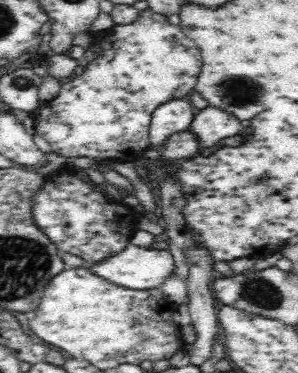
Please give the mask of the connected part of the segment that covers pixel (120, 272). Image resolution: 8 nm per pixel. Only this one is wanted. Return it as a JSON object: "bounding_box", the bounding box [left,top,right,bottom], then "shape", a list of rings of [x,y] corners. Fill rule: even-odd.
{"bounding_box":[85,242,174,290],"shape":[[[128,242],[124,248],[118,252],[111,253],[110,256],[103,257],[102,260],[94,260],[85,263],[88,271],[112,284],[118,284],[132,290],[148,290],[159,286],[160,282],[174,270],[172,255],[168,249],[158,250],[153,248],[136,246]]]}

